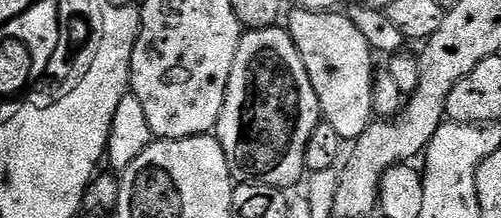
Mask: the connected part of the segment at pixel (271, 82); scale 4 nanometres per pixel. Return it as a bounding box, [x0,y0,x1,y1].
[215,26,322,189]

